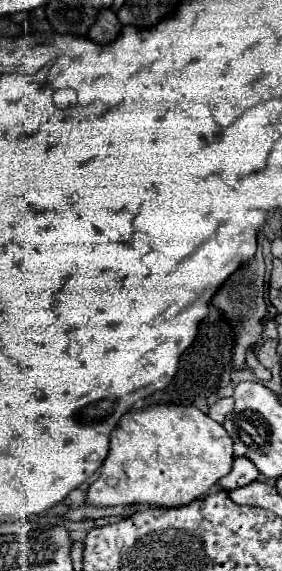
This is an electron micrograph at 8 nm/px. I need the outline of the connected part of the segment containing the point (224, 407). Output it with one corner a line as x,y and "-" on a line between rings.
226,397
226,399
216,401
216,405
210,409
208,415
210,415
214,421
224,423
224,421
226,421
226,415
232,413
232,409
234,409
234,399
232,399
232,397

